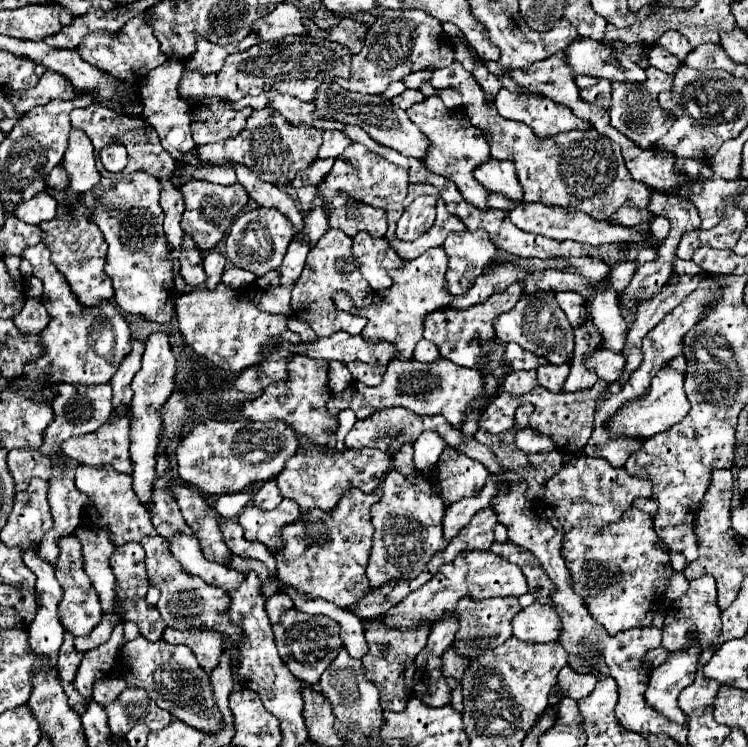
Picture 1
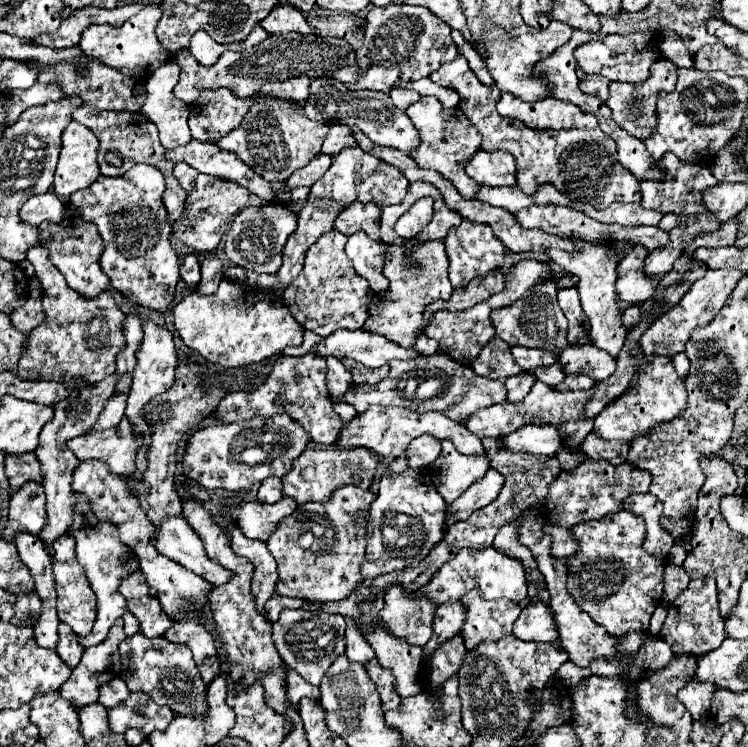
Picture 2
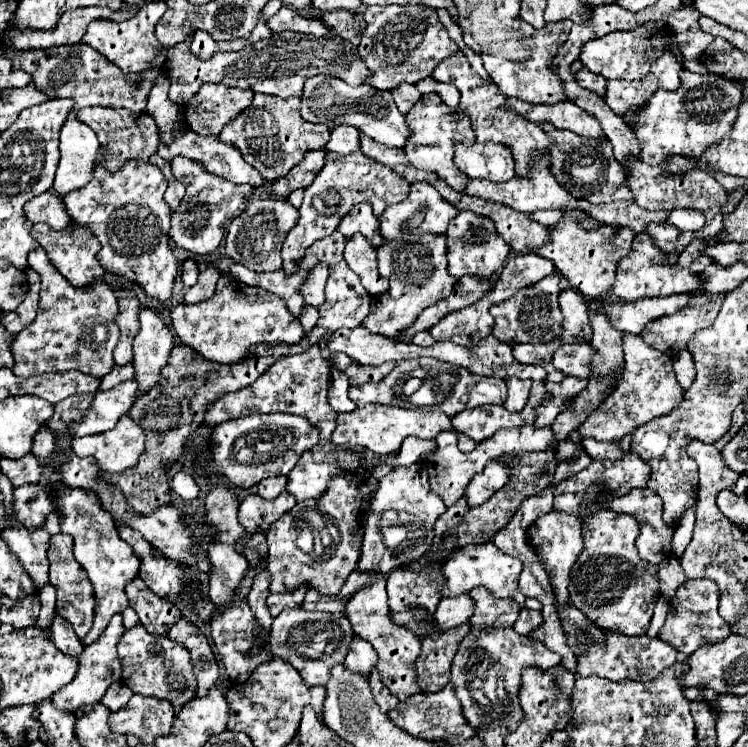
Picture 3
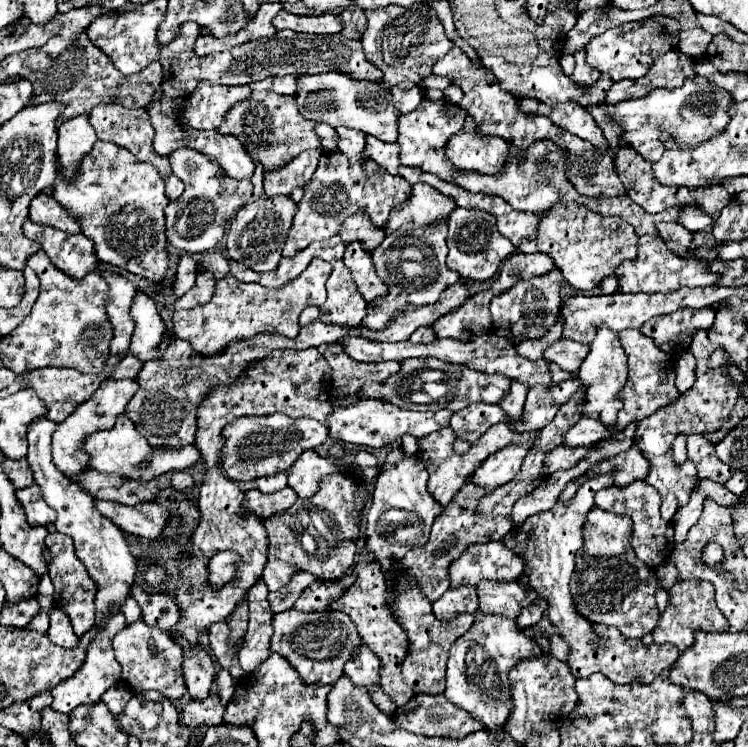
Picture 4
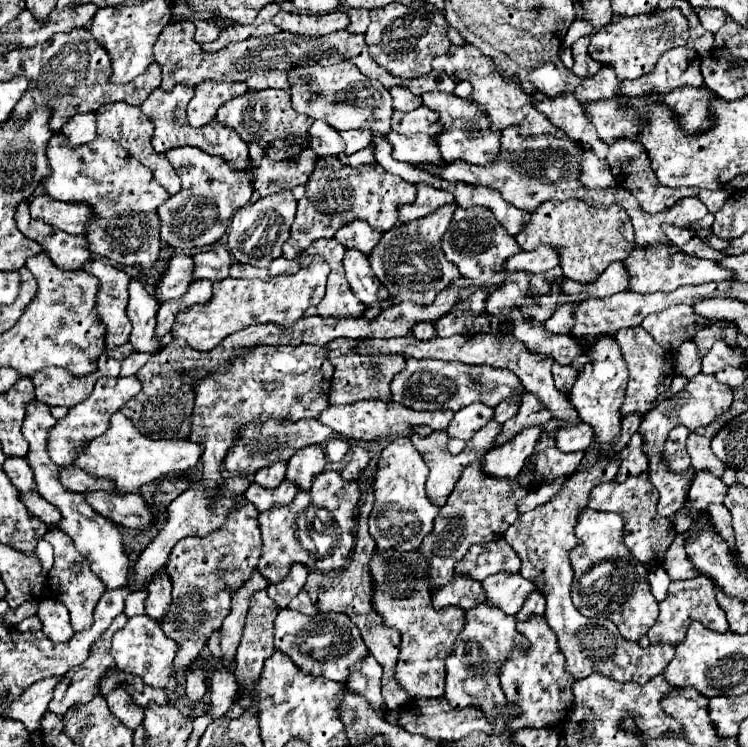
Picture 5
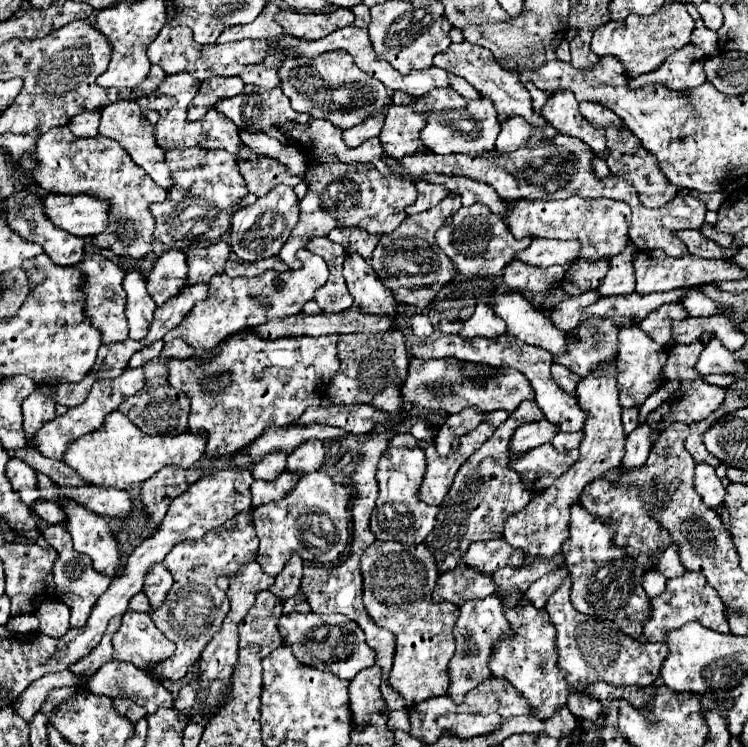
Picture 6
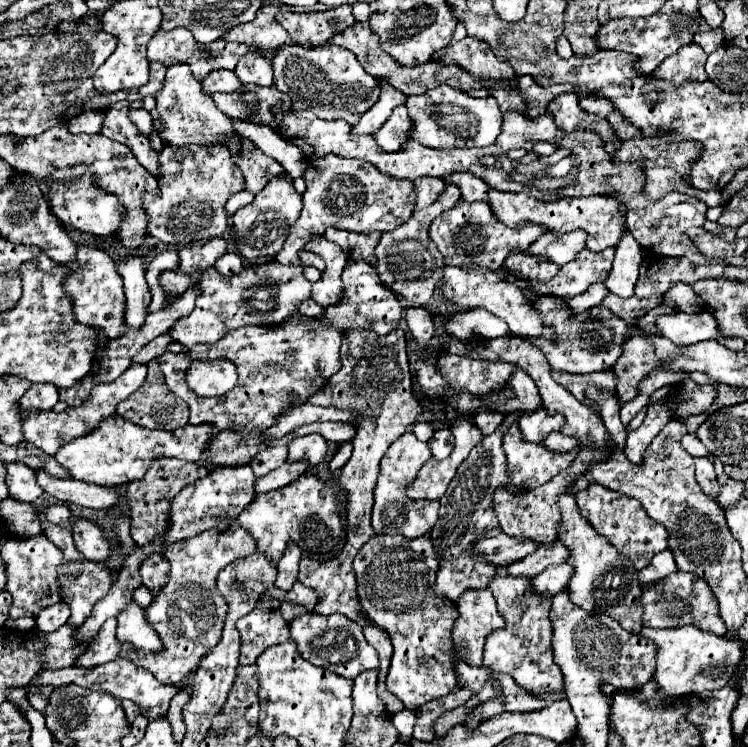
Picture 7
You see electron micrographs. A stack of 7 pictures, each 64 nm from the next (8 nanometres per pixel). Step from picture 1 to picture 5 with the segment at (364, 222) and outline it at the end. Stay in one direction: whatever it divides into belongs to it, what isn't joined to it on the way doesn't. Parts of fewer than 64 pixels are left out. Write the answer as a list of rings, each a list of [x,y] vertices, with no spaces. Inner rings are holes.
[[[348,224],[348,228],[340,228],[340,232],[336,232],[336,240],[344,246],[344,248],[354,248],[360,250],[362,254],[370,254],[372,248],[378,244],[380,240],[380,232],[372,232],[372,228],[368,228],[368,224]]]

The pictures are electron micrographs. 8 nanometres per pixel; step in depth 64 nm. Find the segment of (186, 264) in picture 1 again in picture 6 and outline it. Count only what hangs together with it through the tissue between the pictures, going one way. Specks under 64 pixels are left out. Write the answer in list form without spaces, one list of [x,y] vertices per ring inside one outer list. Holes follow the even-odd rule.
[[[180,250],[162,252],[148,274],[148,292],[158,306],[162,306],[168,298],[176,296],[182,288],[186,276],[186,260]]]

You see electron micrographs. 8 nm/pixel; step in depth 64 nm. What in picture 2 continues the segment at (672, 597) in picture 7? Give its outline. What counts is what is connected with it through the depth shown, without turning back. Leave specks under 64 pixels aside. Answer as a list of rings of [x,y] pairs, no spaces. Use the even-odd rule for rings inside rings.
[[[712,578],[690,580],[688,588],[670,602],[666,622],[660,630],[660,638],[674,650],[674,654],[700,656],[708,650],[718,648],[726,638],[726,622],[718,612],[718,590]]]

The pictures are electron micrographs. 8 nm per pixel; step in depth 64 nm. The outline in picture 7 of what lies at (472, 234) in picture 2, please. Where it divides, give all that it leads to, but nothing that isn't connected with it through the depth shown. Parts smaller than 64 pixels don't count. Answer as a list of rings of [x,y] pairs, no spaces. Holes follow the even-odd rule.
[[[460,200],[454,208],[442,212],[432,224],[430,224],[430,240],[438,246],[438,250],[444,256],[444,264],[452,264],[452,266],[462,266],[462,268],[470,268],[470,266],[484,266],[484,268],[492,268],[492,270],[500,270],[508,252],[512,252],[512,248],[524,248],[528,250],[528,246],[546,232],[546,226],[542,224],[534,224],[534,222],[526,222],[522,226],[510,228],[504,222],[496,220],[496,216],[492,214],[492,210],[488,208],[486,202],[464,202]]]

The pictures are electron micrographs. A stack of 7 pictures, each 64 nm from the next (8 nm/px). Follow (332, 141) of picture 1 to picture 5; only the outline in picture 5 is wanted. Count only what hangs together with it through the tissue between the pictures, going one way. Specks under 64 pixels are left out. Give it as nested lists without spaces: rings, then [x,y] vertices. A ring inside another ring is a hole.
[[[348,130],[348,132],[340,132],[340,136],[346,142],[346,152],[358,152],[362,148],[366,148],[372,140],[372,130]]]

